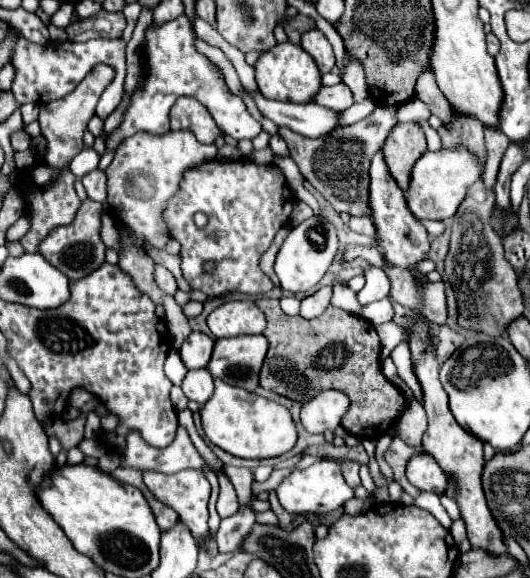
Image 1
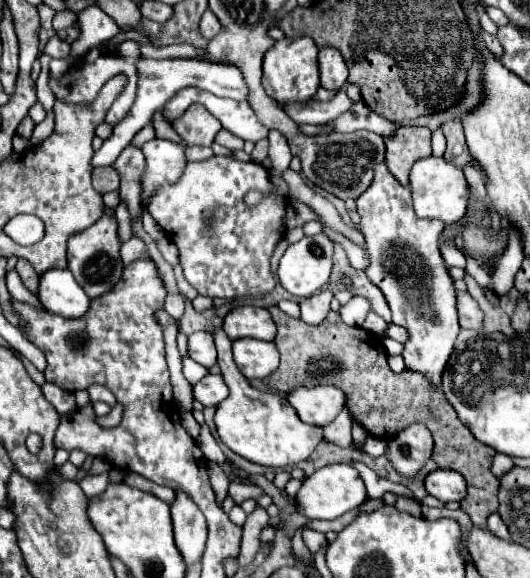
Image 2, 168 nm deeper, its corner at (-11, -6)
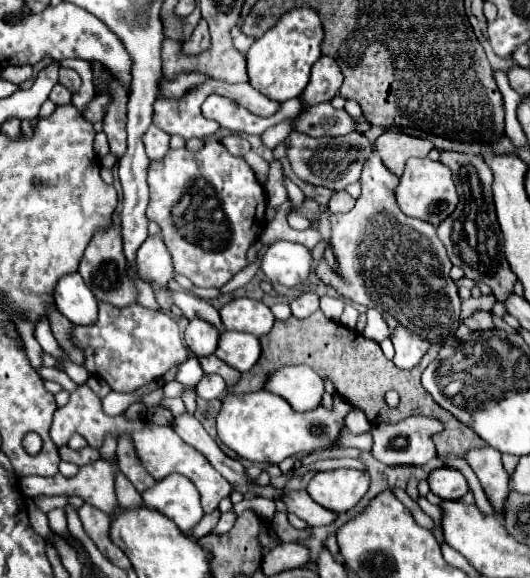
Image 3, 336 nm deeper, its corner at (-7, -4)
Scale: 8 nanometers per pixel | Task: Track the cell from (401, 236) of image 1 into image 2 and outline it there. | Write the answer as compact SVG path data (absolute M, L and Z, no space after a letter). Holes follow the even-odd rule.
M381 163L375 169L375 177L365 193L357 197L357 213L361 215L361 233L365 237L365 253L369 257L369 265L365 267L365 275L369 281L381 289L389 309L391 309L391 321L395 325L401 325L409 331L409 339L403 345L403 359L407 369L421 371L427 375L427 379L435 385L439 385L439 377L443 373L443 365L447 365L447 357L453 351L457 333L459 333L459 317L457 317L457 293L453 279L449 275L449 269L441 257L439 251L439 235L445 229L443 221L437 219L419 219L411 209L411 193L409 187L403 187L387 169L385 163Z

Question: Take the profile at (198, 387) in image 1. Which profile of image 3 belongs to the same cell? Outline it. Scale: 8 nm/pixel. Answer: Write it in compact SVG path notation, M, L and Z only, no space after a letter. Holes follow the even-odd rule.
M203 375L203 379L195 385L195 393L201 399L217 399L225 393L225 381L219 375Z

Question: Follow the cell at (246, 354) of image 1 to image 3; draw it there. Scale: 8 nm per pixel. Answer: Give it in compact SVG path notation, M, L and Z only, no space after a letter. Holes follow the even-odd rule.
M225 331L219 339L219 347L215 355L227 365L231 365L233 369L245 373L259 361L259 355L261 355L259 339L249 333Z

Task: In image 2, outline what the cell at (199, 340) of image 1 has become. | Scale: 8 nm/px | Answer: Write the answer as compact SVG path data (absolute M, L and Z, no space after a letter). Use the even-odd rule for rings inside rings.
M197 331L189 335L189 357L205 367L211 367L217 363L217 349L211 333Z

